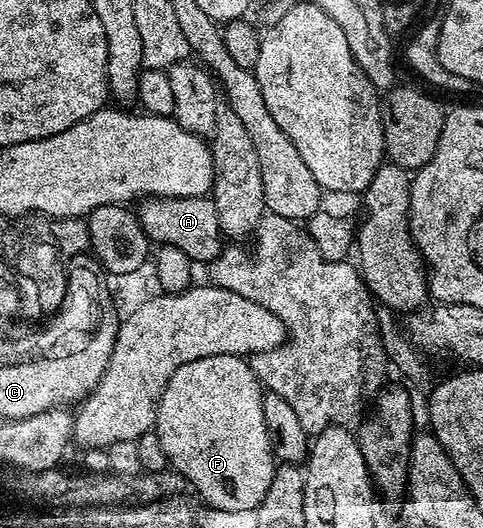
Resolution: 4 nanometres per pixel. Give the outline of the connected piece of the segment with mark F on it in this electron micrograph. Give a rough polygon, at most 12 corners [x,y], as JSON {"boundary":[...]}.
{"boundary":[[239,356],[183,364],[154,431],[218,512],[255,510],[278,464]]}

